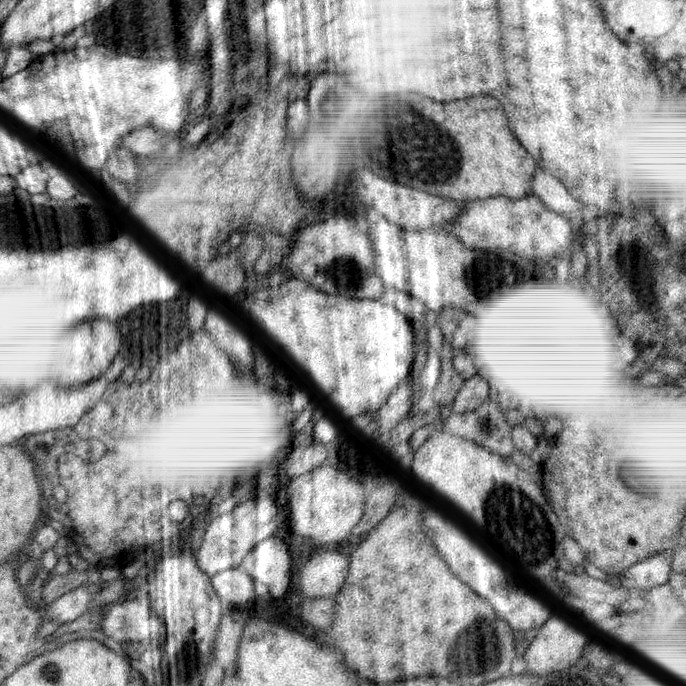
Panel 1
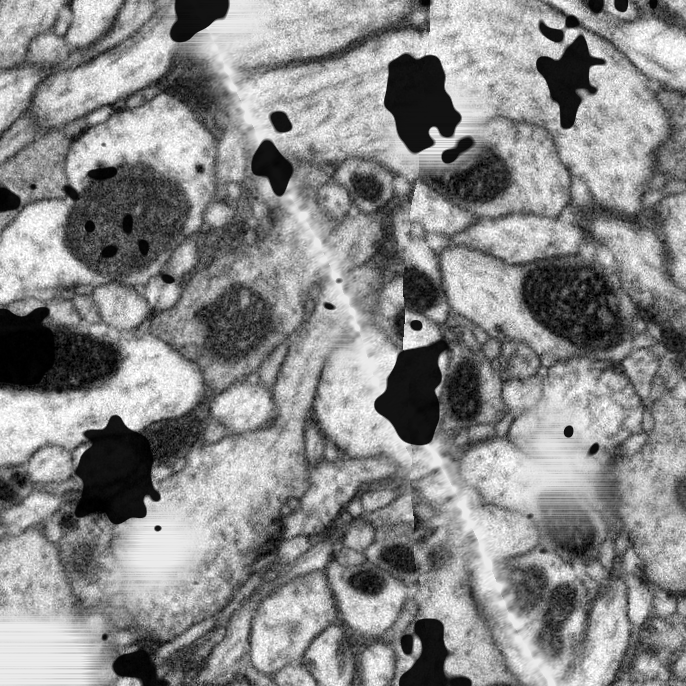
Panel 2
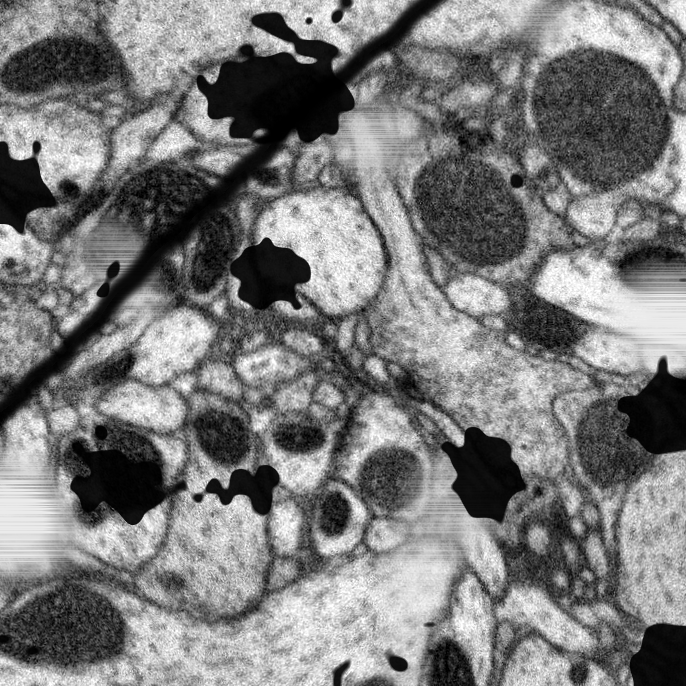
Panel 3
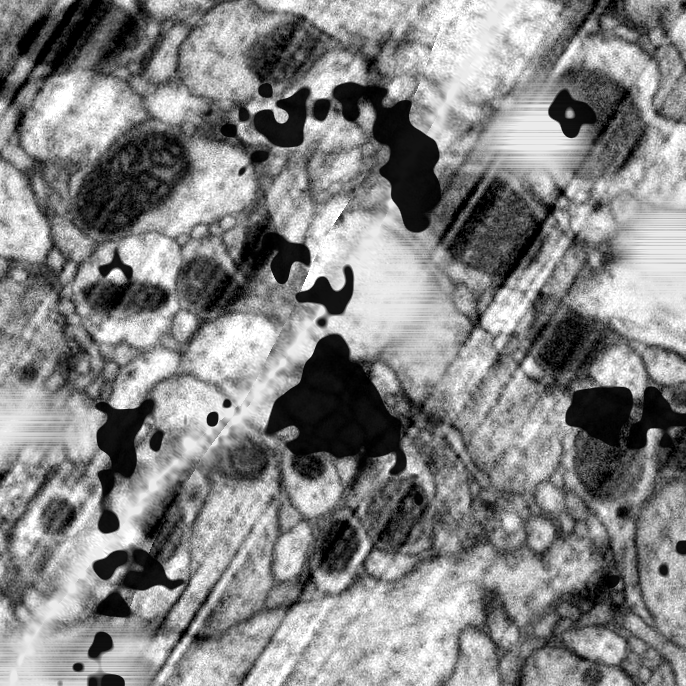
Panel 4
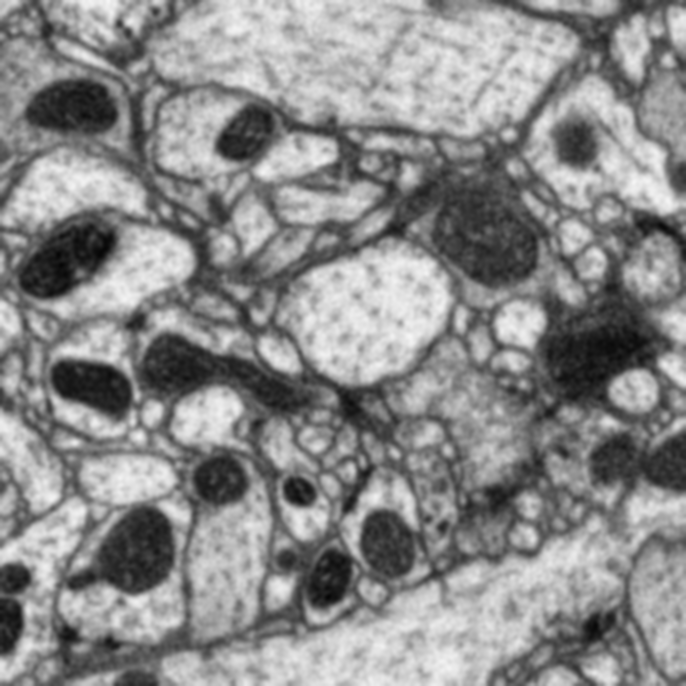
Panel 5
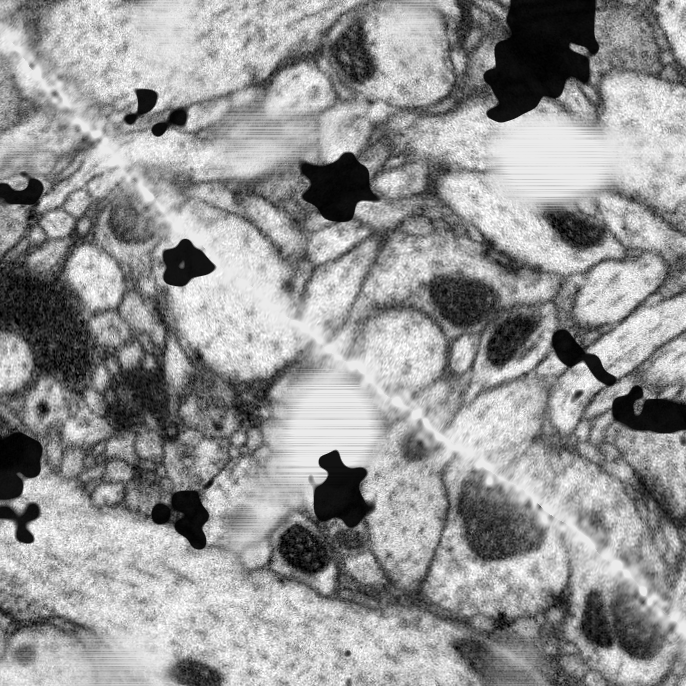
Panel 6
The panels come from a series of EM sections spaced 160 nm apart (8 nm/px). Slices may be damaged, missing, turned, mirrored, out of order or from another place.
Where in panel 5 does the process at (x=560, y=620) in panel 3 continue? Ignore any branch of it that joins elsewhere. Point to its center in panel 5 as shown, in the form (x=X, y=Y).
(x=603, y=669)

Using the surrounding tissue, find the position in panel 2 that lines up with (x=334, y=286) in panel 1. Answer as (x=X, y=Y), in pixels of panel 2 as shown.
(x=391, y=335)

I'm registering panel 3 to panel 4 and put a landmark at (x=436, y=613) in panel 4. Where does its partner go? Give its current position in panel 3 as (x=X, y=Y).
(x=436, y=577)

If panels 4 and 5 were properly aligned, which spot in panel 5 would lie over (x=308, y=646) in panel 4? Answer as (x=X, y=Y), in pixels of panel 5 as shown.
(x=310, y=675)

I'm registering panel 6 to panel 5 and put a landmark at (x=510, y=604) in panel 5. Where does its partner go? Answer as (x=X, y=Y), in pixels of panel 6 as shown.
(x=97, y=568)

